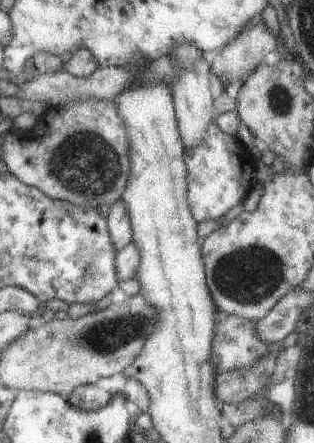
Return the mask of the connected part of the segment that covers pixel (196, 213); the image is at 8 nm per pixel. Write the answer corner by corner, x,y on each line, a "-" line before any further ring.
211,120
205,136
191,148
185,148
185,170
187,170
187,192
185,200
193,220
207,222
215,218
223,218
235,204
247,198
249,190
255,186
255,170
257,162
249,156
247,148
237,142
233,136
219,130
219,126

